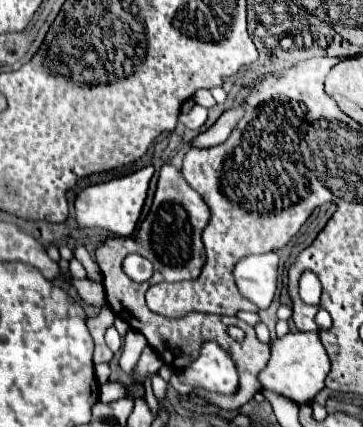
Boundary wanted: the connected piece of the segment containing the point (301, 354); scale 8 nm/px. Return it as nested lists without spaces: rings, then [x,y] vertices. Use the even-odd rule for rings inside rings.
[[[289,332],[281,338],[276,338],[270,344],[272,358],[267,366],[258,374],[258,380],[262,388],[274,390],[282,394],[288,400],[294,400],[298,404],[310,402],[322,388],[324,388],[324,378],[328,376],[330,370],[330,360],[328,354],[318,340],[318,334],[314,332]]]

